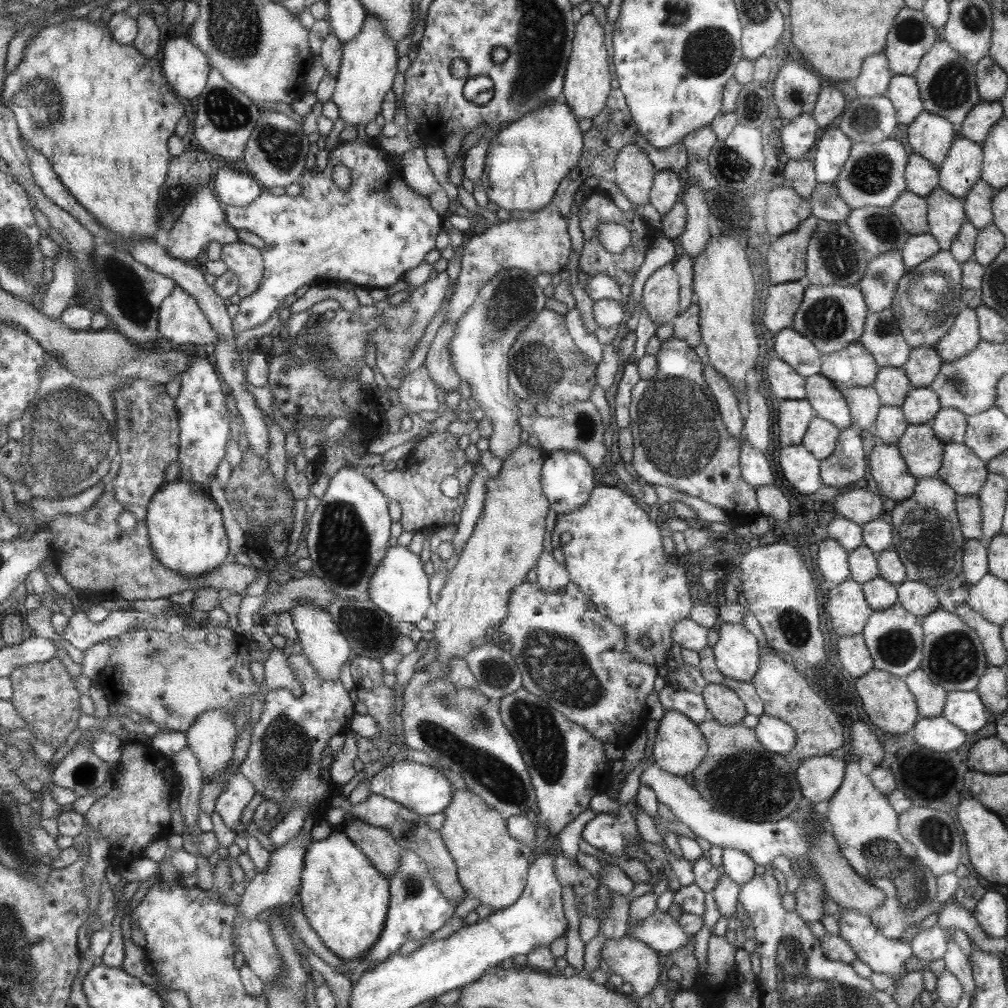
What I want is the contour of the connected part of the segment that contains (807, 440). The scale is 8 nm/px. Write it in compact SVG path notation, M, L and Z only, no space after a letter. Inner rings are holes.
M815 417L811 421L807 435L804 436L803 445L811 450L815 457L824 461L835 453L841 431L830 421Z

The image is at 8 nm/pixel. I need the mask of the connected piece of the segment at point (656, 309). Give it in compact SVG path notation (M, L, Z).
M671 262L656 270L646 281L641 304L656 330L666 322L672 323L679 315L679 291L679 273L674 272Z

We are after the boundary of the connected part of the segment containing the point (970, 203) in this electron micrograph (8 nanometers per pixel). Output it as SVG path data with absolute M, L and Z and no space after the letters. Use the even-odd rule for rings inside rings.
M981 178L974 187L971 188L971 191L962 198L965 202L967 221L970 221L976 226L976 229L982 231L982 229L991 227L994 223L994 198L997 191L992 188L991 184L984 182Z

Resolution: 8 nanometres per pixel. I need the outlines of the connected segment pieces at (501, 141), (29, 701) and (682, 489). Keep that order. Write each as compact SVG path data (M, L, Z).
M561 99L550 101L547 105L527 112L522 119L510 123L504 130L492 137L481 181L490 201L504 210L519 210L523 214L536 212L547 206L555 196L560 183L567 178L579 162L585 146L582 146L582 130L571 105Z
M55 659L40 664L25 664L10 677L13 682L13 705L34 732L44 737L44 742L57 749L66 744L70 734L78 728L81 721L82 693L75 685L75 679L68 672L66 664Z
M672 336L661 343L660 350L657 354L657 361L657 373L648 380L640 379L636 383L636 386L632 388L632 392L630 392L631 405L629 408L629 415L631 422L629 428L630 432L632 432L633 446L635 447L633 462L630 465L633 475L643 483L647 483L652 486L658 485L672 488L676 493L700 498L701 500L704 500L704 502L708 502L708 504L712 504L713 506L726 511L728 517L730 517L735 524L745 524L758 514L762 515L762 512L758 512L758 493L755 488L752 488L751 484L748 484L747 481L744 480L742 475L742 464L740 462L740 458L742 456L742 442L740 440L736 440L735 437L732 437L727 430L727 426L722 424L722 420L720 420L720 412L718 412L719 404L716 404L716 397L711 392L710 387L706 386L706 379L702 378L702 362L700 362L700 358L696 356L696 352L692 350L691 345L689 345L687 341L680 340L679 337Z

